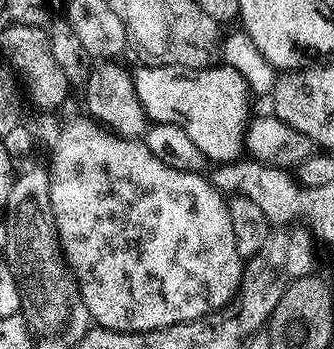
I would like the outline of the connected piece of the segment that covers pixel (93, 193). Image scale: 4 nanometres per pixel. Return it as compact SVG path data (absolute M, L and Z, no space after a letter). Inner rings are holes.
M82 115L71 121L55 137L55 146L51 149L51 166L46 166L49 181L49 203L55 230L59 236L59 248L63 250L63 259L79 284L81 299L89 311L92 322L98 328L112 329L122 333L140 333L164 329L170 325L184 325L187 321L195 321L228 305L239 290L242 281L244 258L237 253L237 239L234 238L233 226L230 223L228 198L211 184L203 173L177 171L177 167L169 167L169 163L161 163L153 151L144 145L142 140L134 137L116 135L111 129L104 127L90 116Z

